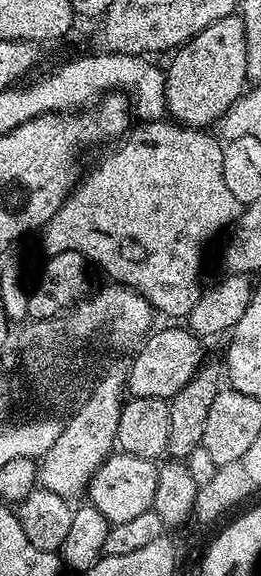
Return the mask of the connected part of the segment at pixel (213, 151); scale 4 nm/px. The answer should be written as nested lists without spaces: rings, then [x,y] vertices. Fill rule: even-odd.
[[[147,120],[139,125],[143,126],[137,127],[138,125],[136,125],[134,128],[128,129],[121,144],[115,144],[110,147],[112,150],[92,168],[91,174],[84,173],[82,175],[81,181],[72,190],[71,195],[61,204],[58,212],[41,227],[44,255],[50,256],[60,254],[61,252],[77,252],[88,263],[94,264],[96,262],[111,277],[108,279],[112,283],[136,290],[150,304],[152,311],[159,313],[160,310],[167,318],[185,320],[189,316],[189,312],[193,312],[193,308],[199,303],[201,293],[199,269],[203,266],[203,249],[223,229],[226,231],[234,223],[241,213],[241,204],[237,200],[237,196],[233,196],[233,192],[229,192],[229,187],[225,184],[225,176],[223,175],[223,146],[218,137],[216,137],[217,139],[211,138],[207,142],[208,131],[206,129],[193,129],[190,126],[176,124],[171,120]]]

